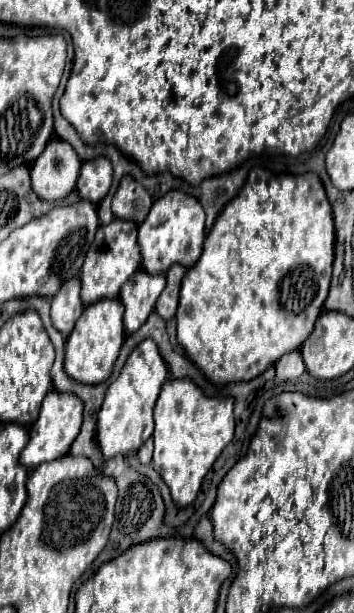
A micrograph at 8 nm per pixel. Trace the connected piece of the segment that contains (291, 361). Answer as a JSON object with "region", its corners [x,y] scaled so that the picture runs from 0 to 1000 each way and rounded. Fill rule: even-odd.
{"region":[[[825,573],[808,576],[785,592],[780,592],[780,618],[785,622],[814,622],[814,618],[836,618],[864,605],[864,595],[853,589],[847,573]]]}

